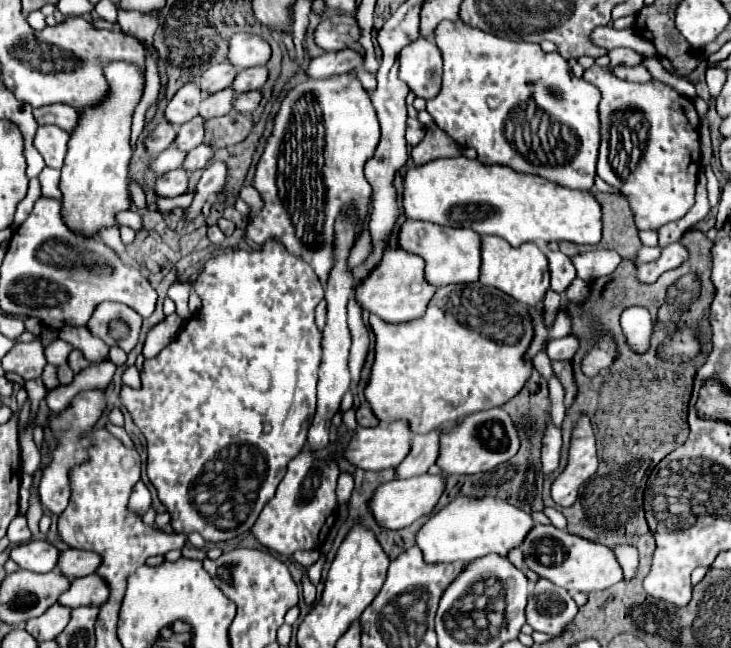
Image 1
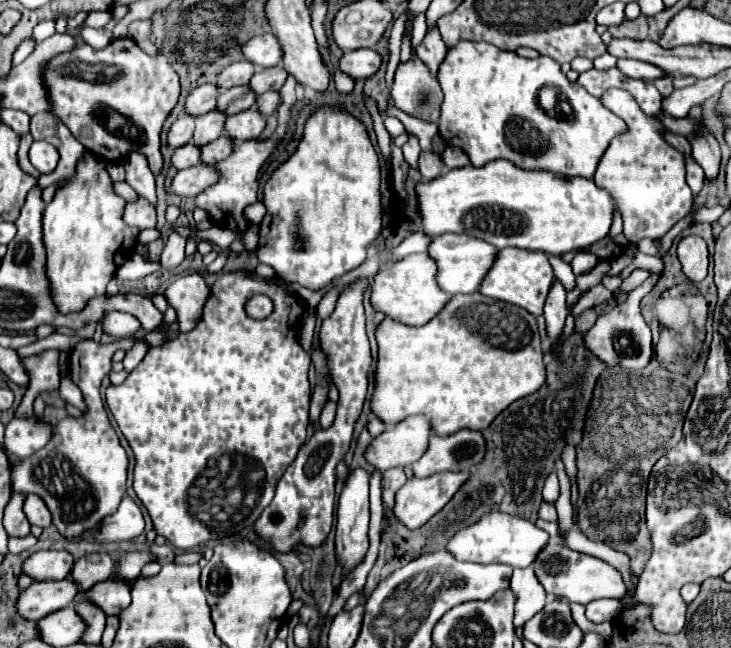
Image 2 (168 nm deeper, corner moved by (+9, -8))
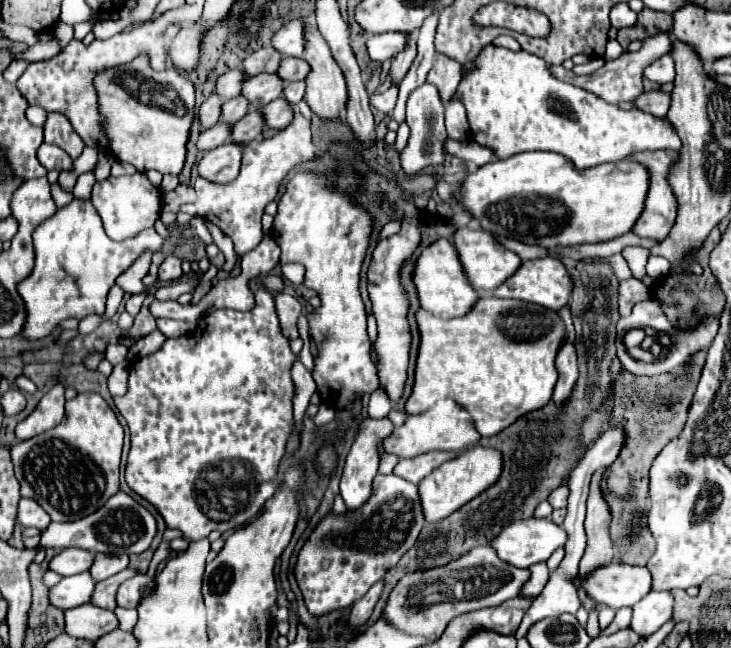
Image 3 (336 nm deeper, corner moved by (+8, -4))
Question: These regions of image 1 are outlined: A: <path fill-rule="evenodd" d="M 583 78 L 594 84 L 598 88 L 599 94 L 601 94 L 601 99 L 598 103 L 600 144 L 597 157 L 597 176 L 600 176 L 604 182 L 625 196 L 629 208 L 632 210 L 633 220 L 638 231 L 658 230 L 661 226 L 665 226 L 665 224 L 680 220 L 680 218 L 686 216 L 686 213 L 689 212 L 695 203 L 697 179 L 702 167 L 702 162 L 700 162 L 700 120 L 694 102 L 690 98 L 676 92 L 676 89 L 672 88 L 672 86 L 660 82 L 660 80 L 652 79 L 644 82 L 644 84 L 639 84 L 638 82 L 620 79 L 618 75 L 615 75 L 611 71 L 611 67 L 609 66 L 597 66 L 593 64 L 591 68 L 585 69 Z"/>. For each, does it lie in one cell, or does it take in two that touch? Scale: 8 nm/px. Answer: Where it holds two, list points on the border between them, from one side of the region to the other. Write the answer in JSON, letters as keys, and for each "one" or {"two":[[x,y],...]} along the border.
{"A":"one"}

